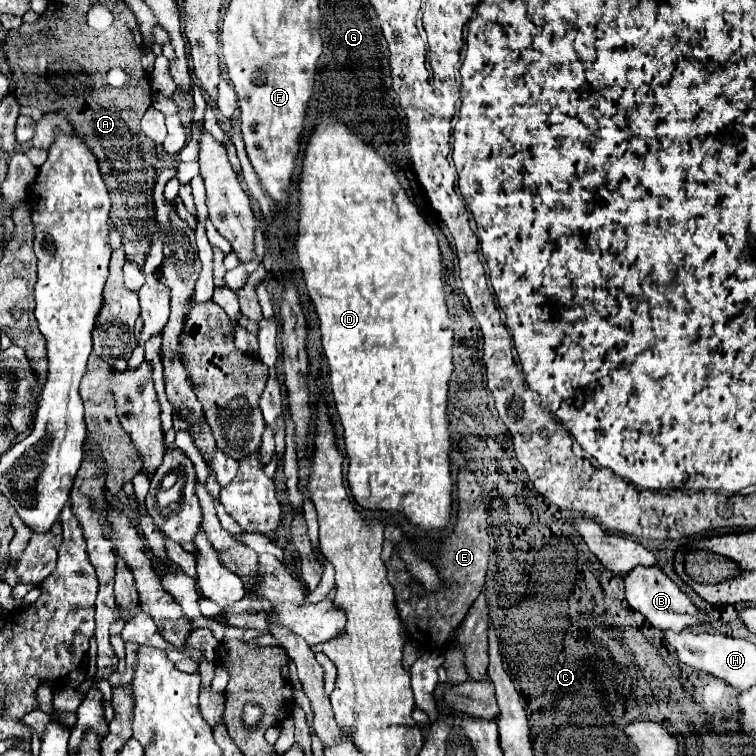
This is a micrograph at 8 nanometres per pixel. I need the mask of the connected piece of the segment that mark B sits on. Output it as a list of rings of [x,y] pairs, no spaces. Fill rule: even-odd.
[[[636,566],[632,572],[628,572],[628,576],[624,576],[624,586],[626,586],[628,604],[636,612],[644,614],[646,620],[658,630],[680,632],[684,628],[704,622],[704,614],[690,602],[690,598],[658,566],[652,566],[652,568]]]

